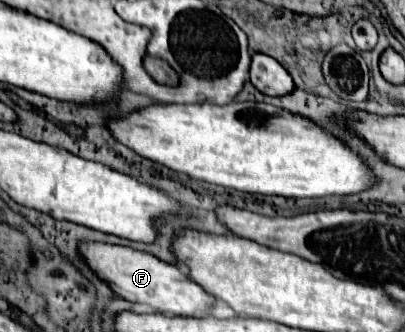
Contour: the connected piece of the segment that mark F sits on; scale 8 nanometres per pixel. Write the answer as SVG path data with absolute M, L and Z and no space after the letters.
M79 242L81 260L95 272L95 276L123 300L139 302L155 308L155 312L173 314L173 316L193 316L197 312L205 312L213 296L207 296L203 288L199 288L187 274L179 272L175 264L163 262L153 254L139 252L127 246L113 246L103 242Z

